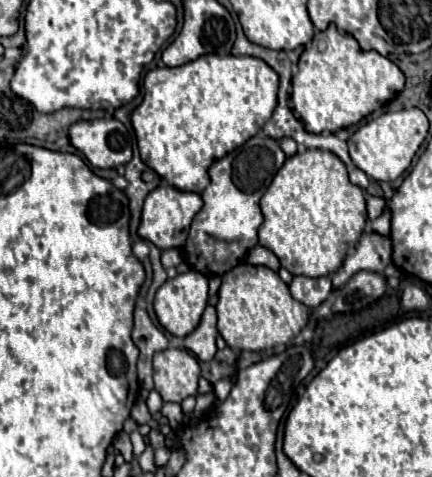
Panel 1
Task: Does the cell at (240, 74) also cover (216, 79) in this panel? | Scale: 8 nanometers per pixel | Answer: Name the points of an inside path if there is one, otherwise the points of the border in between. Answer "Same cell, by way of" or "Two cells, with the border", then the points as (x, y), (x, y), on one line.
Same cell, by way of (238, 72)

